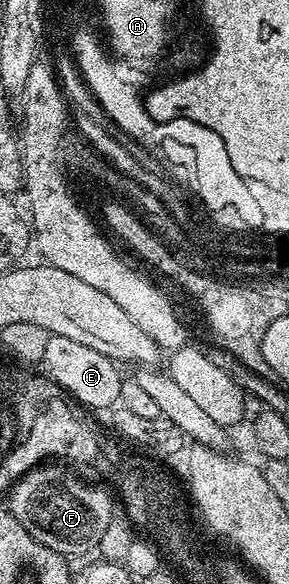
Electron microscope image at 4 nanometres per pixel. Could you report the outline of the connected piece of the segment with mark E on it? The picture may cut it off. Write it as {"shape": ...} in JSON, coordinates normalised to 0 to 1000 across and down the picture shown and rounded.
{"shape":[[[176,574],[159,587],[159,603],[145,630],[225,673],[270,690],[315,702],[339,699],[384,700],[415,683],[422,668],[422,630],[398,616],[367,613],[367,606],[339,606],[315,592],[284,592],[284,586],[256,586],[256,579]]]}

